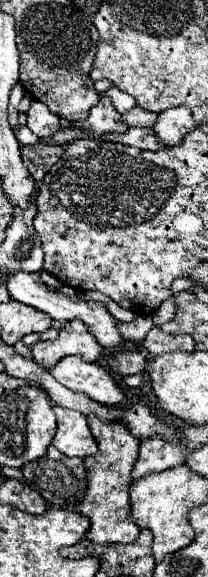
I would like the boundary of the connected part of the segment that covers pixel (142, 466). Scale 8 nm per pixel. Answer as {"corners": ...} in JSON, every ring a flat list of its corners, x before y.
{"corners":[[151,438,151,442,141,442,139,458,131,470,131,480,139,480,147,474,161,472,173,466,183,464,187,450,179,450,179,446,171,446,171,442,159,442,159,438]]}

